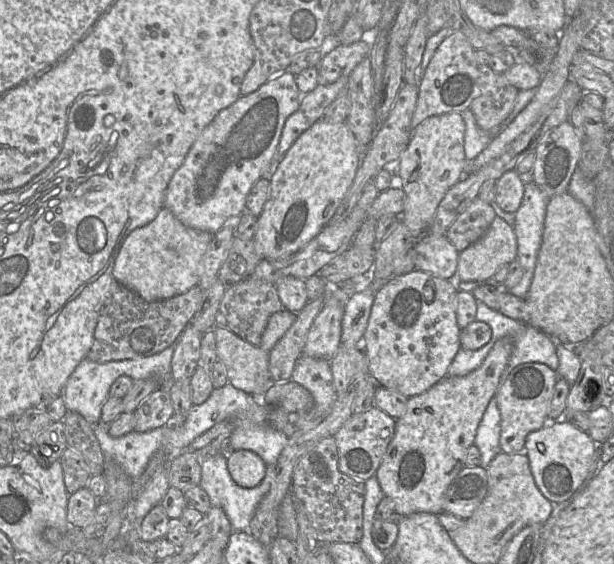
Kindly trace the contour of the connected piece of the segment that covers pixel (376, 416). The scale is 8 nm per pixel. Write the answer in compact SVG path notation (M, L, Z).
M375 405L363 413L352 414L333 436L338 447L340 471L361 481L374 476L394 437L395 428L396 419Z

